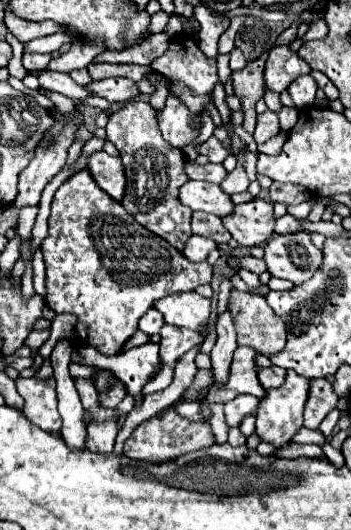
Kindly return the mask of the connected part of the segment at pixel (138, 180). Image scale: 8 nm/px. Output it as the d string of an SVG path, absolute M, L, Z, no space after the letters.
M133 99L125 103L123 109L111 113L107 123L107 139L119 149L121 161L125 165L127 189L121 205L149 231L157 233L169 241L175 249L183 249L191 233L191 209L179 201L179 189L189 181L185 173L187 157L181 149L169 145L159 131L155 109L141 101Z

